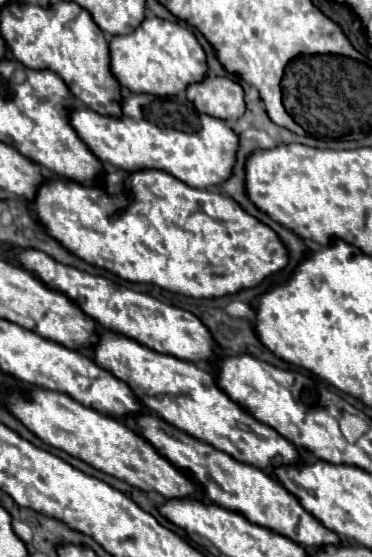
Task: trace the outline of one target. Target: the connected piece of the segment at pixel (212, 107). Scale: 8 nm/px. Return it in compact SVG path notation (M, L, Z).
M206 76L204 80L190 84L186 96L198 112L220 120L234 122L246 110L242 86L230 78Z

